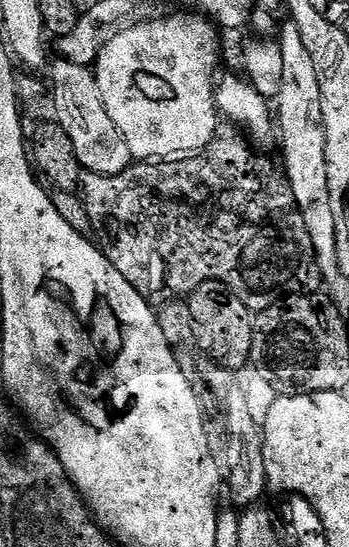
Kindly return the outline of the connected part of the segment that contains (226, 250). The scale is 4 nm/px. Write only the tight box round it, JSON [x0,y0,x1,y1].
[79,126,319,314]

